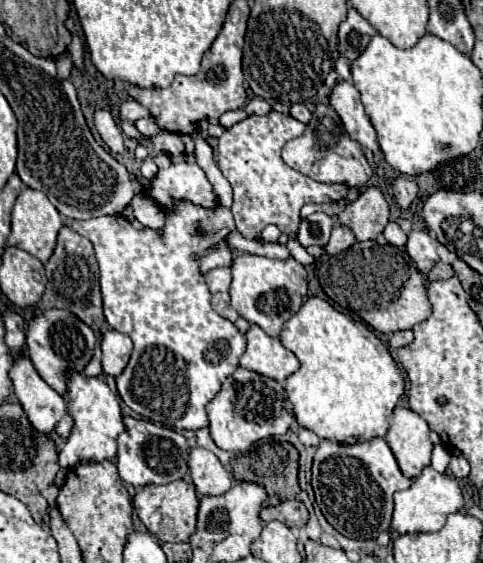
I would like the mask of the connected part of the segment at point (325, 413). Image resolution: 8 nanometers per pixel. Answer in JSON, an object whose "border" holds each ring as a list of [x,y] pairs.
{"border":[[[309,297],[303,307],[283,325],[279,339],[283,347],[293,351],[301,363],[299,371],[287,377],[287,397],[301,427],[313,431],[321,439],[339,443],[369,441],[387,433],[391,411],[405,391],[405,377],[393,361],[389,349],[363,321],[351,319],[321,297]]]}

